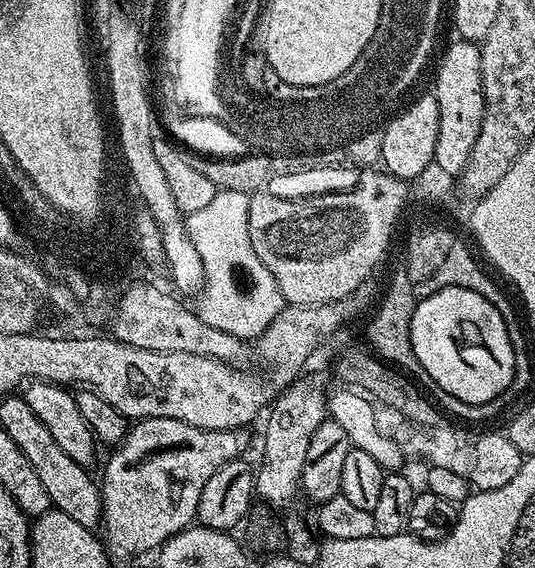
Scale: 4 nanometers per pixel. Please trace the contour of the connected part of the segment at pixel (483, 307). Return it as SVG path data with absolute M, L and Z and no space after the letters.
M446 287L439 289L416 302L412 316L410 339L413 340L414 354L422 369L441 394L449 393L454 399L468 404L490 403L491 400L510 387L515 373L514 347L511 346L502 315L493 304L488 303L478 291L466 287Z

